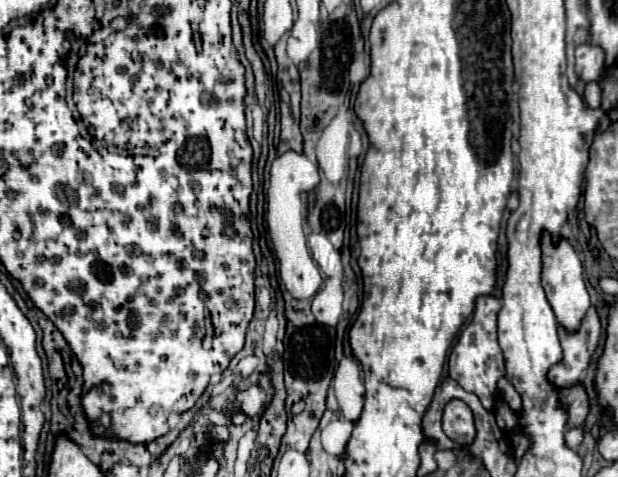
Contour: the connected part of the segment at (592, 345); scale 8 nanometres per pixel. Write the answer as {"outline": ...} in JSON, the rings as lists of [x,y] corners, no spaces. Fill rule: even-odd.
{"outline":[[[591,308],[577,332],[569,332],[561,324],[557,326],[557,332],[563,348],[563,360],[549,368],[547,378],[555,388],[569,388],[579,382],[579,376],[589,366],[591,354],[597,348],[601,334],[599,314],[595,308]]]}

